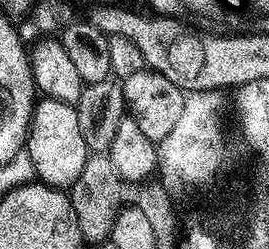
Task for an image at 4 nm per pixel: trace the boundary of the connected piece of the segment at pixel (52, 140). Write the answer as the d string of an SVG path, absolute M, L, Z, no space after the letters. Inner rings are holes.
M40 97L35 103L25 149L33 160L35 177L42 185L54 186L62 191L72 186L77 176L81 176L81 168L85 168L89 157L85 136L81 136L81 120L75 106L70 102Z

